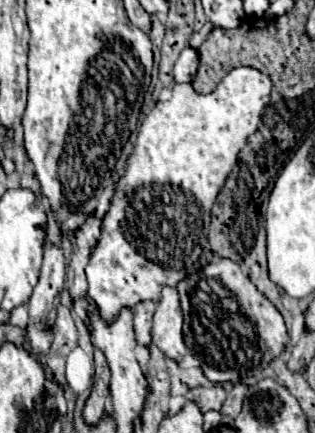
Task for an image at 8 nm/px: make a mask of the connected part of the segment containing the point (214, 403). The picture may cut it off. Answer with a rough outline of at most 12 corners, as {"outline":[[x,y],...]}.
{"outline":[[220,384],[192,388],[186,398],[202,412],[220,410],[226,390]]}

